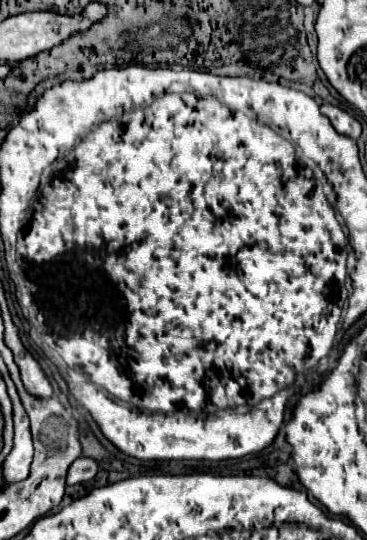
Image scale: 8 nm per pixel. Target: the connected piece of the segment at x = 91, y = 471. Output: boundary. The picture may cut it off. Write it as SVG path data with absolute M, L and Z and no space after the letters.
M79 457L75 459L75 463L69 467L67 473L67 483L69 485L77 485L83 481L91 481L99 471L99 463L91 457Z

